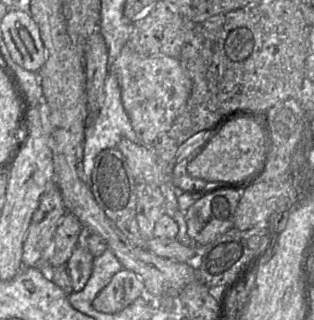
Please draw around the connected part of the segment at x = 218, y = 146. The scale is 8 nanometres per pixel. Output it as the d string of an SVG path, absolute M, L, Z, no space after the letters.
M238 118L223 127L187 164L188 174L210 183L242 181L258 171L263 163L266 133L256 118Z

